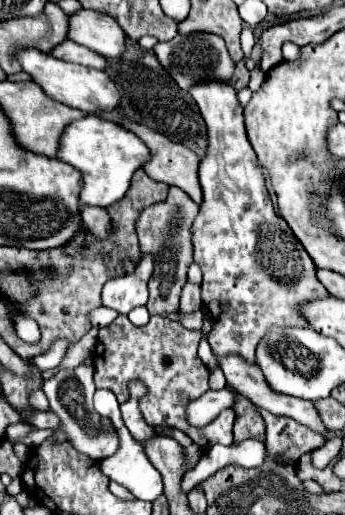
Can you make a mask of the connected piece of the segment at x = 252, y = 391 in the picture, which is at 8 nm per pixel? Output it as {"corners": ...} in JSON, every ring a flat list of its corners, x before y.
{"corners":[[224,356,224,358,218,358,220,360,220,366,222,366,222,372,228,380,230,386,236,388,236,392,240,392,242,396,246,396,248,400,252,400,256,406,260,406,262,410,268,410,270,414,276,414,276,416,286,416,286,418,292,418,304,426,308,426,310,430,318,432,320,436,326,438,328,430,326,426,322,424,320,416,318,416,318,410,314,408,314,402,310,400,298,400,294,396,282,396,278,392,274,392,266,382,264,382,264,376,262,376,262,370,256,366,256,364,248,364,244,358,240,356]]}

